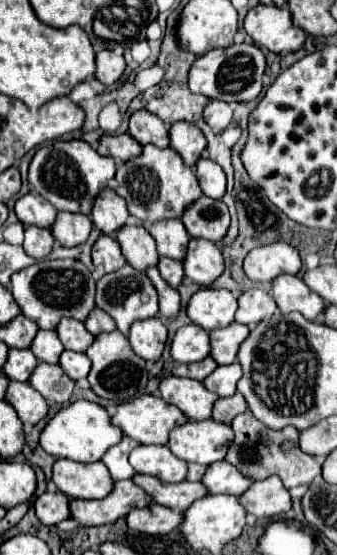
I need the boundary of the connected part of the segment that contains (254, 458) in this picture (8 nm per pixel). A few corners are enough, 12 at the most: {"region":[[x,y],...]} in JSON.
{"region":[[249,410],[233,418],[225,460],[247,478],[291,490],[321,474],[297,444]]}

